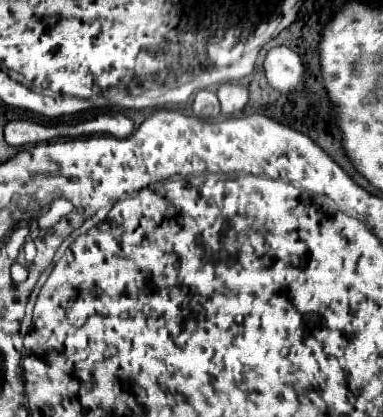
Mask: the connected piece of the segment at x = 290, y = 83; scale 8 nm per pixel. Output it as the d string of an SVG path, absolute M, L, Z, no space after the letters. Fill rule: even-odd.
M274 47L264 61L264 73L270 87L280 93L300 91L306 77L306 65L300 55L288 47Z

